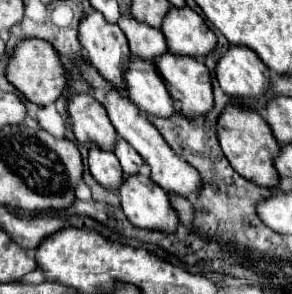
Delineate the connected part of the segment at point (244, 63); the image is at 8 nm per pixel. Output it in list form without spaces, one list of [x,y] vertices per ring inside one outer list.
[[[231,45],[217,59],[215,75],[231,97],[259,97],[269,89],[269,69],[249,47]]]

